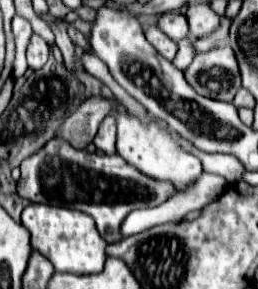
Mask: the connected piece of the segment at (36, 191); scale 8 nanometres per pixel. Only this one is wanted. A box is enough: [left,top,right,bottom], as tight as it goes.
[17,138,171,242]

